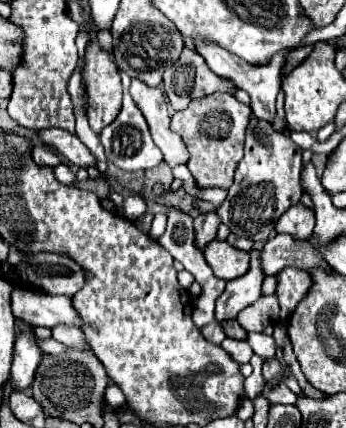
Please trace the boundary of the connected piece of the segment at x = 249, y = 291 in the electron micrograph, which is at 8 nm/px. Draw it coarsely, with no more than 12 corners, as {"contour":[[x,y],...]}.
{"contour":[[261,251],[245,277],[227,281],[215,319],[235,319],[261,295]]}

